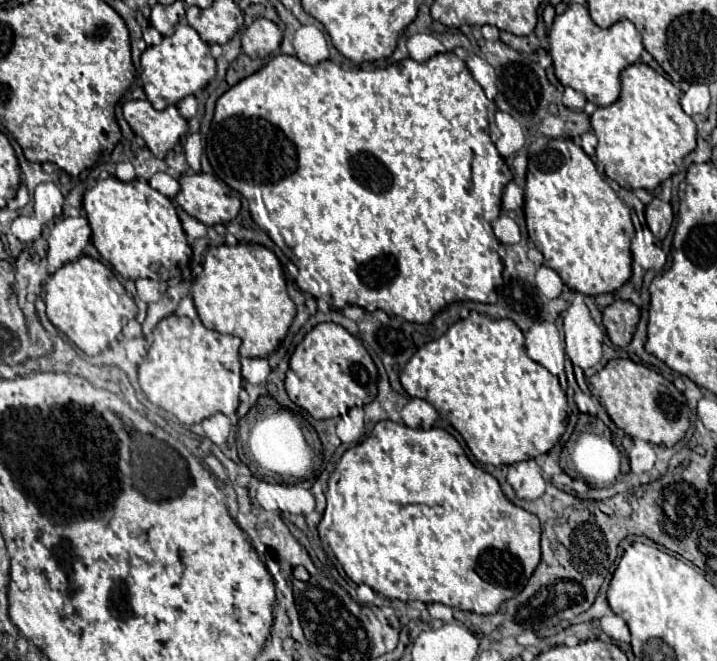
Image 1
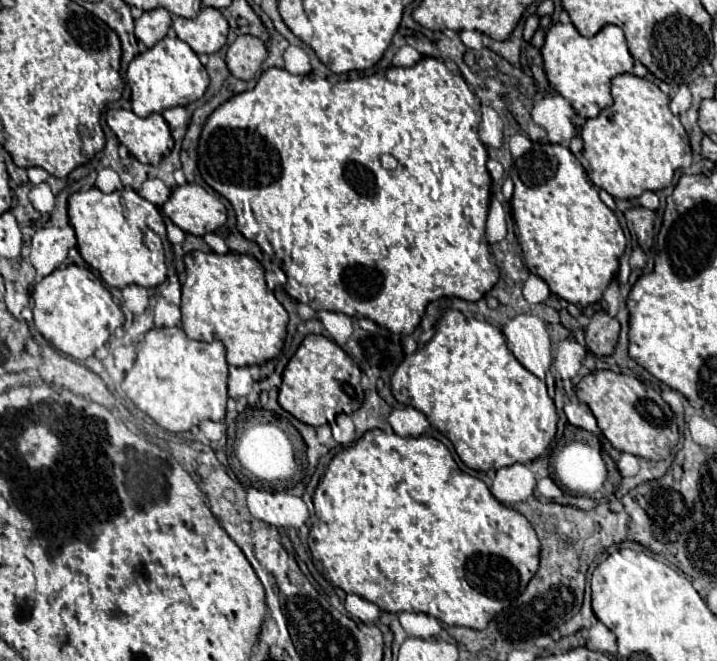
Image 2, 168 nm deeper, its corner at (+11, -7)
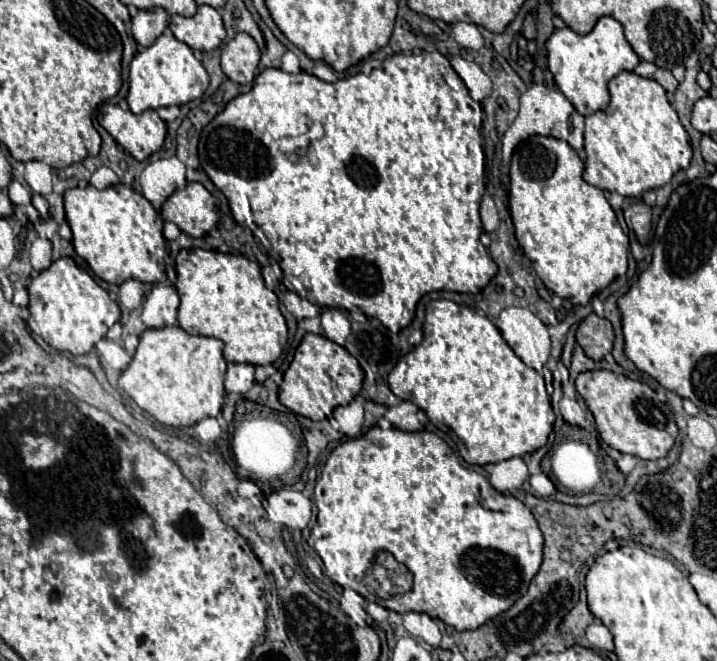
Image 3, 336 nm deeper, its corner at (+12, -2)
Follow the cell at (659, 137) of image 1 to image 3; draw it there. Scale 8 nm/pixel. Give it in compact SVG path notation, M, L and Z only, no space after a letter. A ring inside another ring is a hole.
M624 71L610 79L608 91L608 107L585 117L584 179L602 191L640 197L644 191L666 185L676 171L690 165L688 133L668 103L666 91L654 79Z

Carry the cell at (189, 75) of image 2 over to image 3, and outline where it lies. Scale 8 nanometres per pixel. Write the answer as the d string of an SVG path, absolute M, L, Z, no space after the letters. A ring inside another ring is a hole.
M170 31L162 33L150 47L134 55L130 63L130 91L128 105L132 113L142 113L146 109L158 109L168 105L184 105L204 95L208 87L208 73L202 63L194 57L192 49L178 41Z

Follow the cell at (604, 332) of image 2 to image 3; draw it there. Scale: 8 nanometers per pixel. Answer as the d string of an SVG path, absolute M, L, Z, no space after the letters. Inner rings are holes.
M594 313L588 315L576 331L576 343L594 361L604 359L604 355L608 355L612 351L612 341L614 341L614 329L612 329L610 321L602 319Z

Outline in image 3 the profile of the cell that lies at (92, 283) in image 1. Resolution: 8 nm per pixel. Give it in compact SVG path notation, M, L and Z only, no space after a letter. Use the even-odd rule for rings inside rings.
M70 257L54 261L46 271L32 277L28 283L28 293L28 309L32 321L38 325L38 335L50 347L58 351L68 351L72 355L88 353L102 337L106 337L110 325L114 325L120 319L118 305Z

